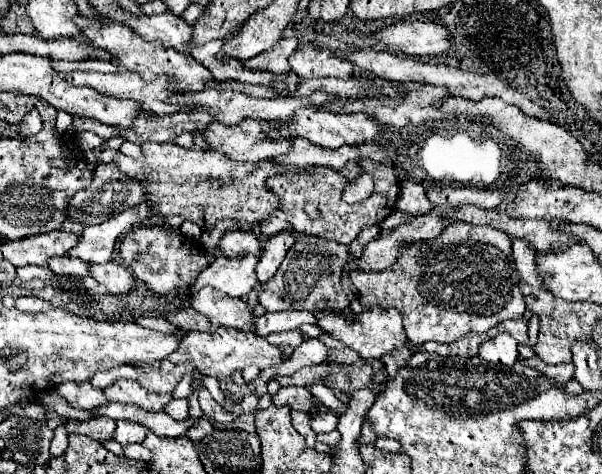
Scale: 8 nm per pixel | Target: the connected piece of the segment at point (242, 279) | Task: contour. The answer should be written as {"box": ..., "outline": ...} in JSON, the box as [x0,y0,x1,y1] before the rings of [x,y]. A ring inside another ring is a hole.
{"box":[182,256,258,308],"outline":[[[226,256],[216,258],[208,268],[200,272],[196,282],[190,286],[190,292],[182,298],[182,308],[190,306],[192,296],[204,286],[212,286],[234,298],[248,294],[256,286],[256,276],[254,276],[256,262],[258,262],[256,256],[244,256],[240,260]]]}

